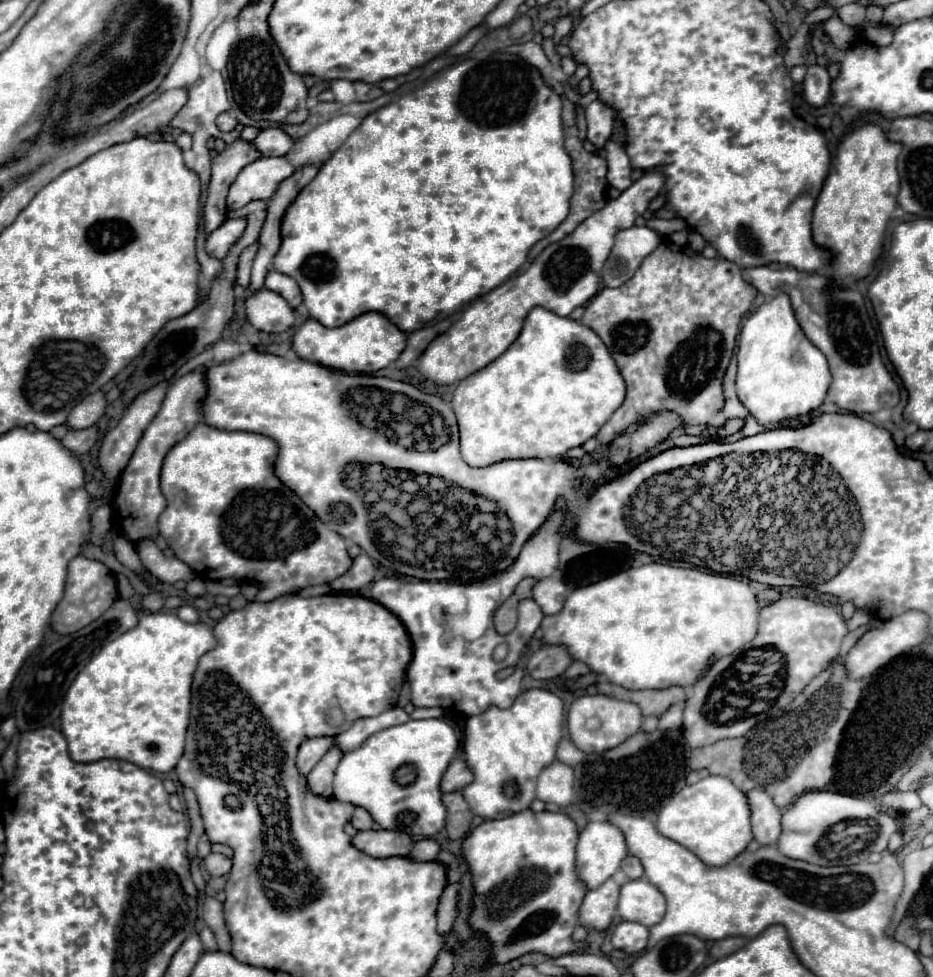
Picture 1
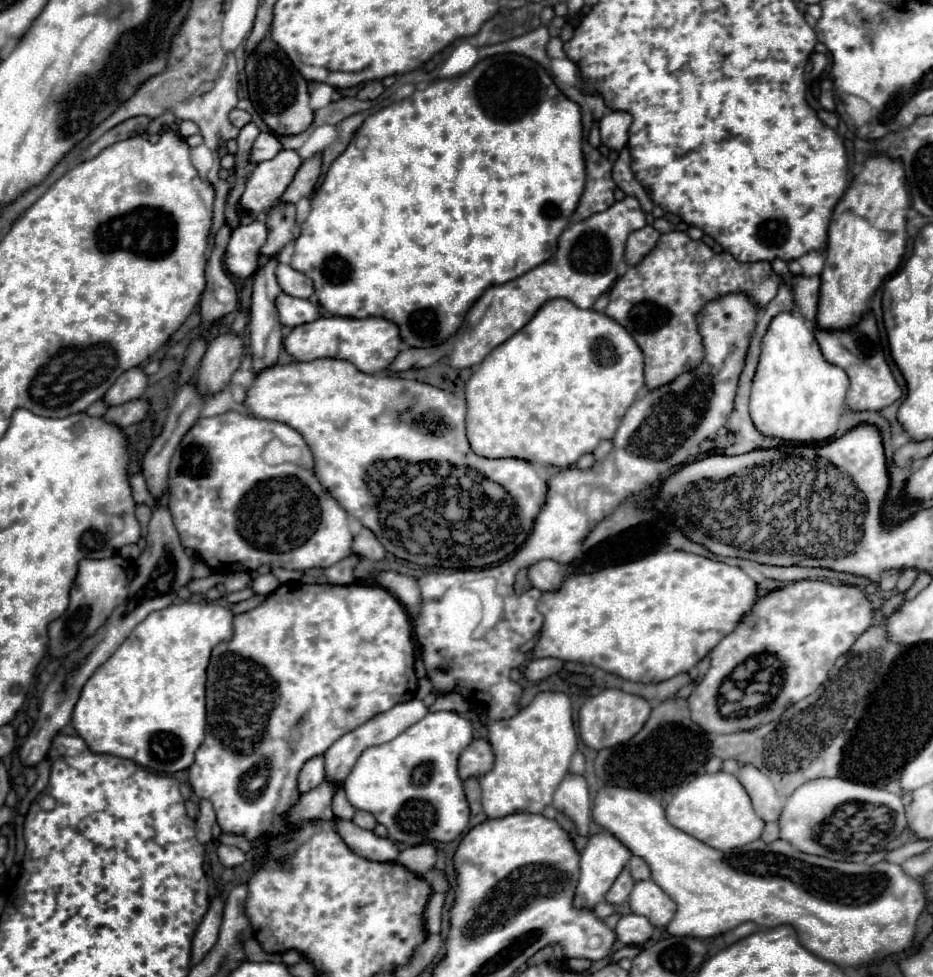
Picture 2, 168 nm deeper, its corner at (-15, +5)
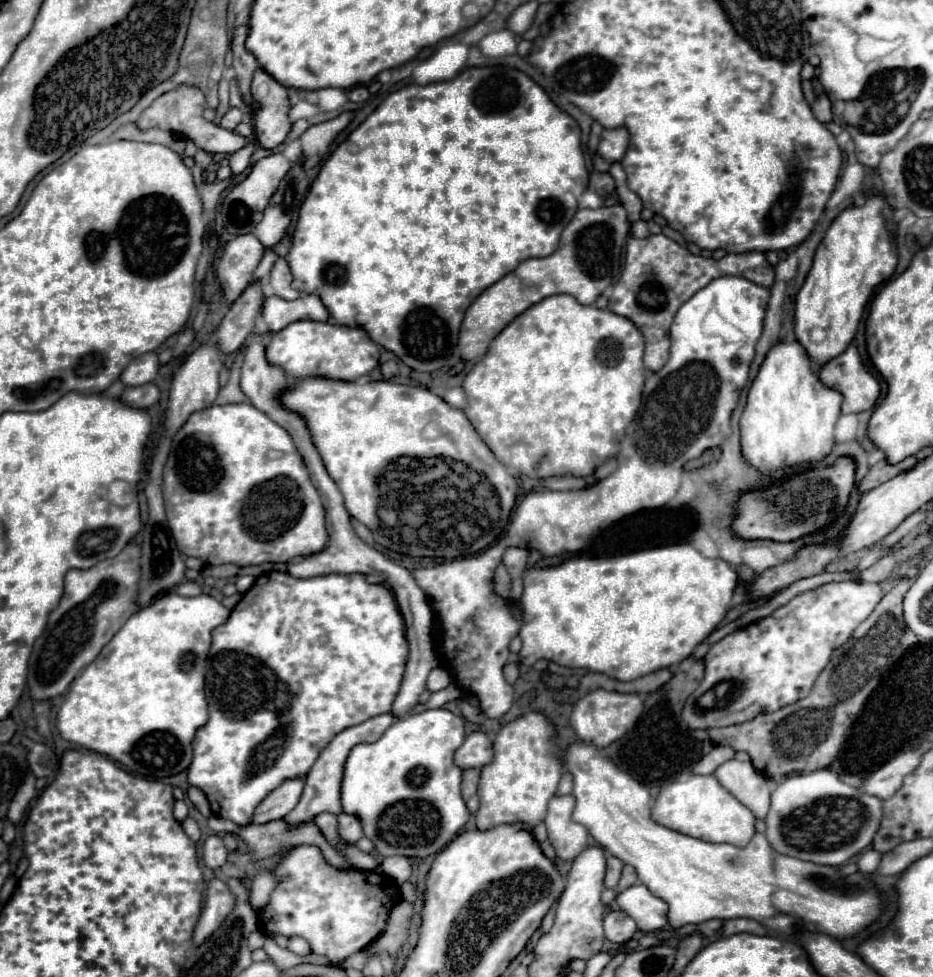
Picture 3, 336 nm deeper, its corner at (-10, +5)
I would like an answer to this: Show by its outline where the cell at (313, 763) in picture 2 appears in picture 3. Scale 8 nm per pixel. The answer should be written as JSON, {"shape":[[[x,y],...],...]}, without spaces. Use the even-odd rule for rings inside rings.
{"shape":[[[289,779],[275,791],[271,791],[255,809],[249,825],[263,825],[275,819],[283,819],[297,803],[303,791],[305,779]]]}

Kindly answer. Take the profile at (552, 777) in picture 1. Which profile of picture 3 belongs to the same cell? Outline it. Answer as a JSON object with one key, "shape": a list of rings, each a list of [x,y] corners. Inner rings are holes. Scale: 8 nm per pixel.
{"shape":[[[571,795],[553,797],[545,817],[547,839],[561,861],[573,861],[589,847],[589,831],[571,819],[575,799]]]}

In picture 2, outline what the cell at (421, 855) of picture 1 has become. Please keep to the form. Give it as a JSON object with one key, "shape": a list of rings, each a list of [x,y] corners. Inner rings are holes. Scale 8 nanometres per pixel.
{"shape":[[[422,843],[422,845],[414,845],[414,847],[404,849],[398,855],[398,861],[404,867],[408,867],[410,871],[414,871],[416,875],[424,875],[434,867],[436,857],[438,857],[436,845],[434,843]]]}

